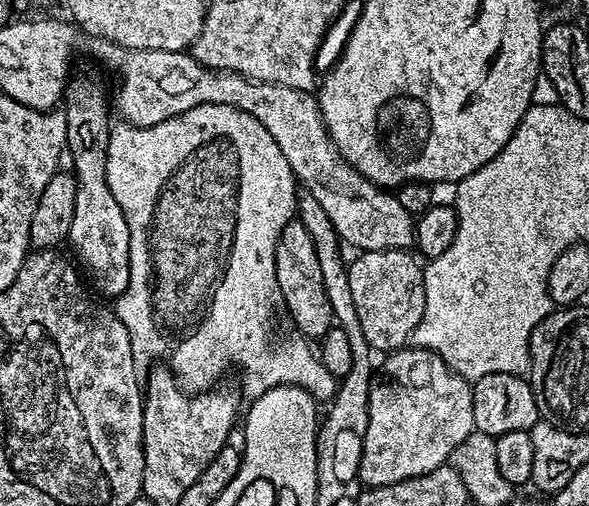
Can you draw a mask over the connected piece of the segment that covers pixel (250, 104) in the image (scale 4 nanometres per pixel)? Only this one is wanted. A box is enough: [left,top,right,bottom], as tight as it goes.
[92,39,416,252]

